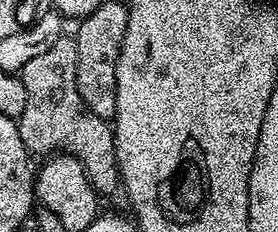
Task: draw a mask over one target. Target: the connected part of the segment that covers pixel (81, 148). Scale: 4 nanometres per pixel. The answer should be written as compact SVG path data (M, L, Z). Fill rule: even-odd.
M62 35L42 55L30 59L18 74L26 87L26 111L18 118L22 143L29 154L67 155L77 157L88 173L97 194L112 193L121 184L116 162L116 144L112 125L82 103L78 95L78 47L71 36Z

